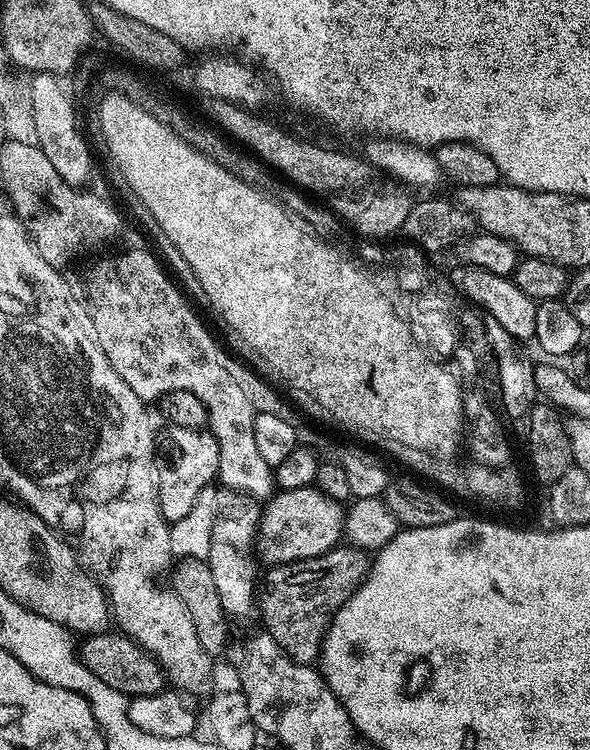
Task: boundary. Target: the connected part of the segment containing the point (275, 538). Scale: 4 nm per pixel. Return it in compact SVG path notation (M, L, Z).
M314 486L285 492L277 491L263 505L263 508L264 513L259 513L258 516L258 531L254 536L254 548L256 552L260 551L264 555L265 565L292 564L296 560L321 556L341 543L344 535L345 505L339 500L331 500Z

